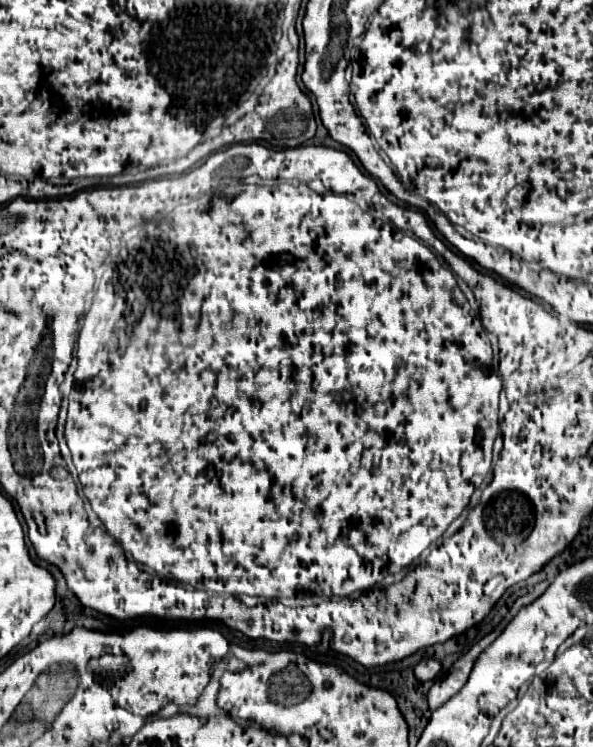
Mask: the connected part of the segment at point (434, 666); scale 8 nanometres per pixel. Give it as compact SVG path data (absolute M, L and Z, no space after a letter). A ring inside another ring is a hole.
M423 659L413 667L413 673L419 681L431 681L441 671L441 663L435 659Z

